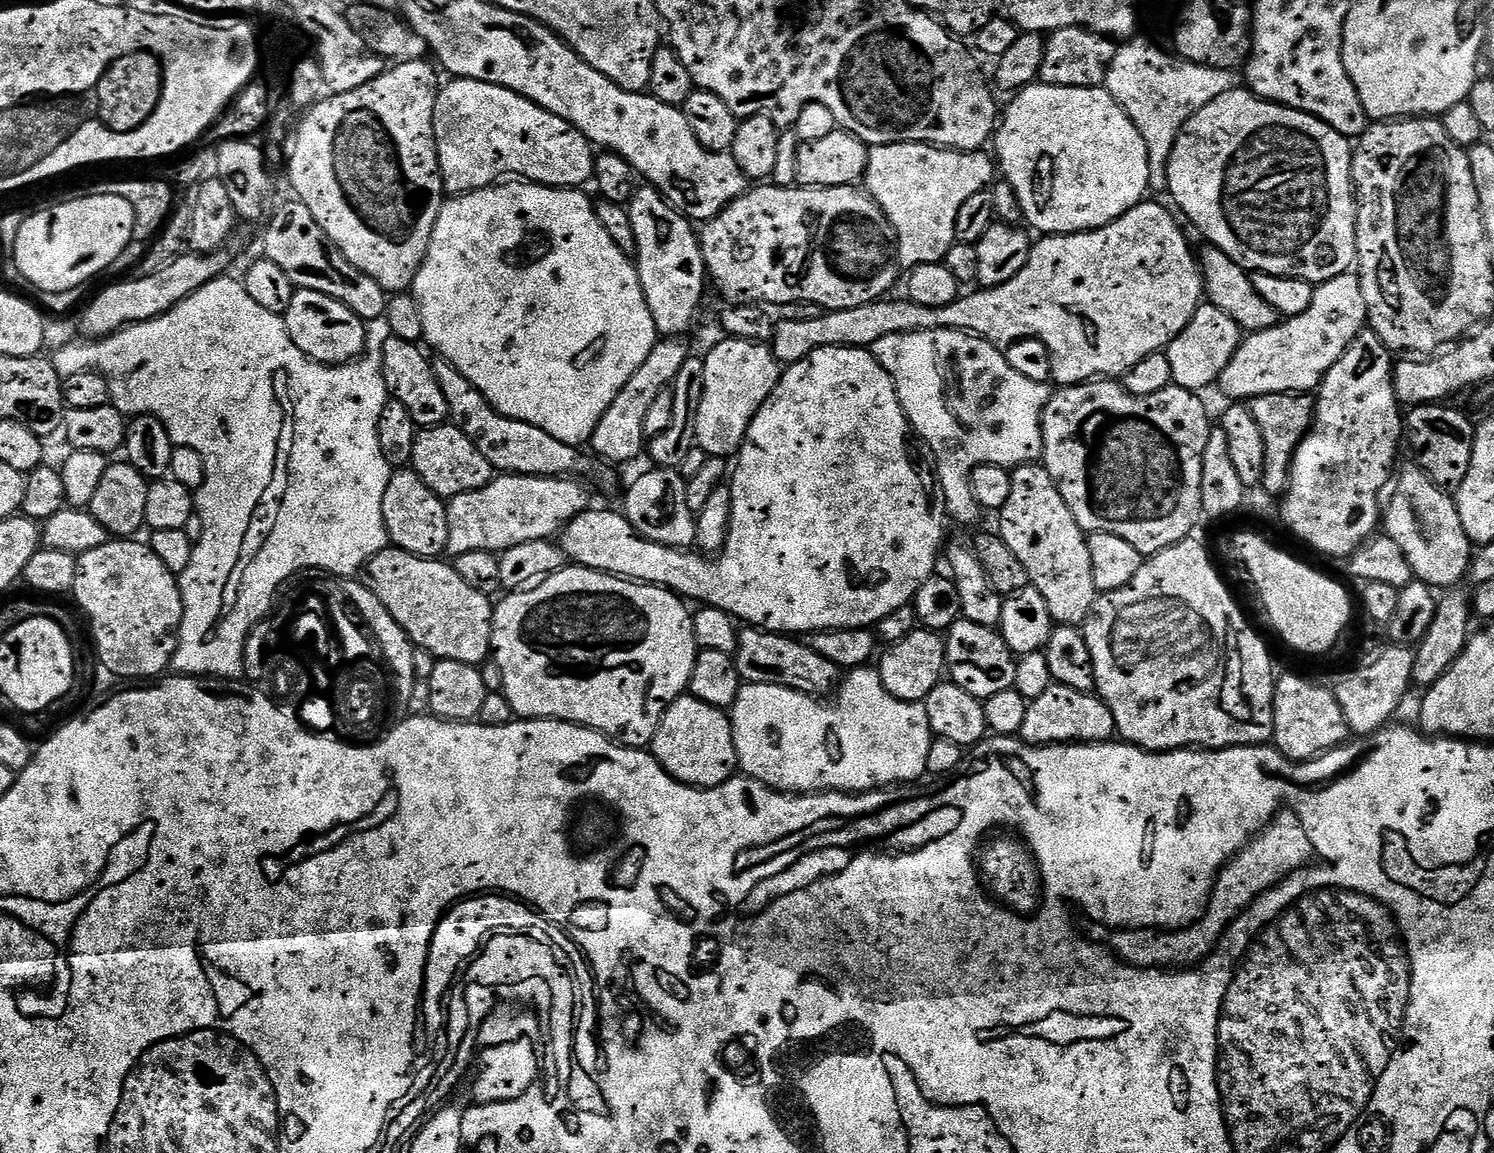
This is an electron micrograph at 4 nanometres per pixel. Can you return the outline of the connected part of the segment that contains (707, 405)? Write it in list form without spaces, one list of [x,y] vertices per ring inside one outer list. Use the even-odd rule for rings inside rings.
[[[724,338],[721,344],[716,344],[703,357],[706,378],[702,402],[696,411],[696,447],[701,448],[708,456],[723,456],[732,458],[739,453],[748,433],[748,427],[758,410],[772,396],[772,391],[778,386],[782,375],[782,365],[772,353],[771,347],[759,344],[753,340],[737,340]]]

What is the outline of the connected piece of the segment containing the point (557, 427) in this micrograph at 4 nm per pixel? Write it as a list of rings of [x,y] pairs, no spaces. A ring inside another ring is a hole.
[[[497,182],[491,188],[479,188],[465,196],[445,199],[438,214],[438,222],[434,222],[428,253],[420,267],[421,277],[432,276],[436,328],[440,332],[452,332],[452,367],[470,378],[470,382],[474,382],[474,386],[482,390],[482,394],[496,411],[515,420],[530,422],[530,426],[538,426],[546,430],[546,434],[558,438],[558,442],[577,446],[587,445],[591,441],[596,427],[602,422],[602,416],[610,410],[618,394],[630,382],[630,378],[634,378],[646,358],[650,358],[650,352],[654,350],[658,339],[654,318],[644,297],[640,274],[633,257],[622,251],[614,238],[610,238],[610,234],[606,234],[606,226],[598,222],[596,204],[588,201],[584,194],[574,188],[550,188],[546,184]]]

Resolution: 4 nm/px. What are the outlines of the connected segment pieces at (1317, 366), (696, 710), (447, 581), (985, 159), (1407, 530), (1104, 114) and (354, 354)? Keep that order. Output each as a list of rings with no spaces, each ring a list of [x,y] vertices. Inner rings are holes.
[[[1352,270],[1343,272],[1338,278],[1315,285],[1310,306],[1302,314],[1287,317],[1270,330],[1245,335],[1234,358],[1230,358],[1230,366],[1222,370],[1218,388],[1232,402],[1251,402],[1258,396],[1283,392],[1311,393],[1319,389],[1325,374],[1367,324],[1368,307],[1366,298],[1362,298],[1360,277]]]
[[[690,694],[679,696],[665,710],[650,751],[673,778],[692,788],[716,788],[738,772],[731,715],[725,709],[710,706]]]
[[[389,546],[368,560],[362,576],[368,589],[378,594],[382,606],[398,618],[398,626],[406,630],[417,648],[434,654],[437,660],[479,666],[492,652],[493,601],[474,590],[474,586],[462,582],[455,567],[444,562]]]
[[[877,144],[869,147],[862,184],[886,214],[894,233],[899,263],[903,267],[905,264],[905,269],[939,264],[957,243],[958,212],[965,205],[966,198],[985,191],[994,180],[993,157],[984,154],[980,150],[957,152],[934,144]]]
[[[1409,466],[1395,481],[1391,489],[1392,501],[1382,512],[1382,528],[1387,536],[1398,542],[1406,562],[1410,562],[1412,575],[1419,583],[1433,590],[1451,590],[1468,575],[1474,545],[1458,518],[1455,499],[1445,489],[1439,488],[1426,473]]]
[[[1033,82],[1016,92],[1011,100],[1012,105],[1005,112],[1003,109],[1002,119],[999,121],[994,133],[994,145],[996,144],[994,156],[998,161],[999,171],[1000,168],[1004,171],[1001,172],[1003,179],[1008,180],[1010,186],[1014,186],[1014,190],[1018,194],[1018,202],[1022,202],[1025,221],[1029,225],[1032,223],[1040,231],[1040,234],[1093,232],[1095,228],[1105,228],[1106,225],[1112,224],[1126,215],[1127,212],[1134,206],[1138,206],[1149,195],[1150,166],[1148,165],[1146,142],[1142,142],[1142,134],[1138,134],[1134,122],[1130,122],[1130,118],[1122,110],[1122,106],[1118,106],[1118,102],[1114,102],[1114,98],[1108,93],[1107,87],[1063,88],[1062,86],[1050,86],[1049,84]]]
[[[297,288],[294,299],[290,301],[290,310],[286,310],[283,317],[294,346],[298,346],[302,354],[319,364],[350,364],[365,355],[366,345],[370,340],[367,330],[364,329],[367,328],[365,321],[358,314],[354,314],[350,306],[338,302],[332,296]]]

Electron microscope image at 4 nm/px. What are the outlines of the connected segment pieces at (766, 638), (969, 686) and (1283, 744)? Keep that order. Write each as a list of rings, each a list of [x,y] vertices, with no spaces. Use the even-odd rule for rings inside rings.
[[[751,626],[745,627],[737,635],[734,659],[743,683],[773,684],[817,698],[824,698],[842,680],[840,667],[830,662],[830,658],[822,658],[822,654],[818,654],[818,650],[814,650],[803,639],[778,632],[766,632]]]
[[[961,618],[954,622],[954,626],[948,628],[944,649],[946,650],[947,679],[953,684],[962,686],[962,690],[966,690],[966,694],[974,694],[974,698],[986,701],[994,698],[994,694],[1002,694],[1002,690],[1015,688],[1018,657],[1010,650],[1010,646],[1006,646],[1002,634],[997,629],[978,626],[978,622],[970,622]]]
[[[1284,676],[1276,680],[1272,717],[1274,746],[1287,760],[1315,760],[1316,757],[1341,747],[1350,736],[1348,723],[1342,714],[1342,706],[1338,706],[1335,691],[1331,687],[1311,684],[1300,676]]]

